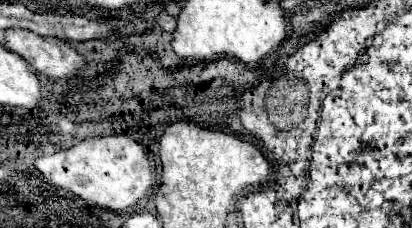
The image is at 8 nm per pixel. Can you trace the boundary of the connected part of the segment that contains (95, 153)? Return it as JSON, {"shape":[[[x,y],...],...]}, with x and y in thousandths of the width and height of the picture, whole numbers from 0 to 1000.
{"shape":[[[301,592],[209,610],[170,654],[136,671],[136,811],[184,864],[272,925],[306,925],[374,820],[359,689],[325,610]]]}

